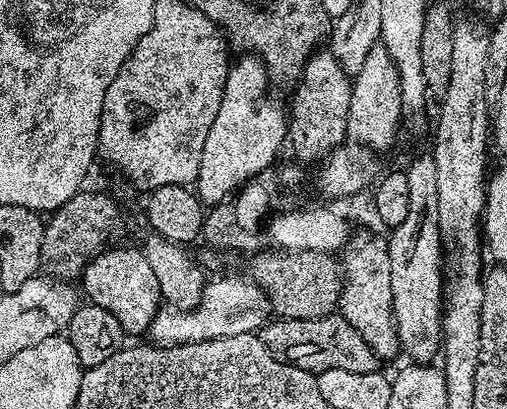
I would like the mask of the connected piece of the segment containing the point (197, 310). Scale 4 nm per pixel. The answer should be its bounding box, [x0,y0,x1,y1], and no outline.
[151,277,270,346]

